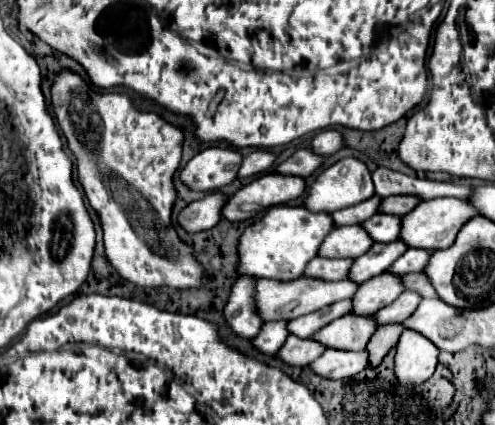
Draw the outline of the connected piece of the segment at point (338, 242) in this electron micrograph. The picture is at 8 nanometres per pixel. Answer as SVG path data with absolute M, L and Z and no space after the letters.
M342 225L334 227L326 241L322 243L320 257L350 257L358 259L372 247L372 237L362 225Z

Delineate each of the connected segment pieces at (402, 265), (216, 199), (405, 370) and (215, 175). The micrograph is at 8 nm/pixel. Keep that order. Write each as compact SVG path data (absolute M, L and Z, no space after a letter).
M408 249L402 257L398 257L394 261L394 265L390 267L390 273L404 275L404 273L412 273L412 271L422 271L428 265L432 255L434 255L432 249Z
M210 193L210 195L206 195L204 199L190 203L190 205L178 215L178 223L180 223L186 231L190 231L190 233L212 229L212 227L220 221L222 209L224 209L224 205L228 203L228 199L230 199L230 197L224 195L224 193Z
M404 329L396 345L396 377L402 385L412 385L426 381L438 363L440 349L434 343L420 335L418 331Z
M208 147L188 161L180 179L196 191L216 191L238 177L242 155L232 147Z

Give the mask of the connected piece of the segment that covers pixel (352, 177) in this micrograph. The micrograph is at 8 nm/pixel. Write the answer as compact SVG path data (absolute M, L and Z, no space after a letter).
M346 157L346 159L340 159L338 163L334 163L332 167L324 169L314 185L310 187L310 193L306 197L306 207L310 211L326 211L326 213L334 213L338 209L344 209L344 207L352 207L356 203L362 203L366 199L370 199L374 195L374 183L372 183L372 177L370 177L370 171L368 167L356 159L356 157Z

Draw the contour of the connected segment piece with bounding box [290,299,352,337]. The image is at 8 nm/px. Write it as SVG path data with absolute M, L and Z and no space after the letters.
M344 299L338 303L332 303L324 309L318 309L314 313L308 313L304 317L298 317L294 321L290 321L290 333L298 335L298 337L312 337L318 329L326 327L330 321L346 315L352 311L352 301Z

